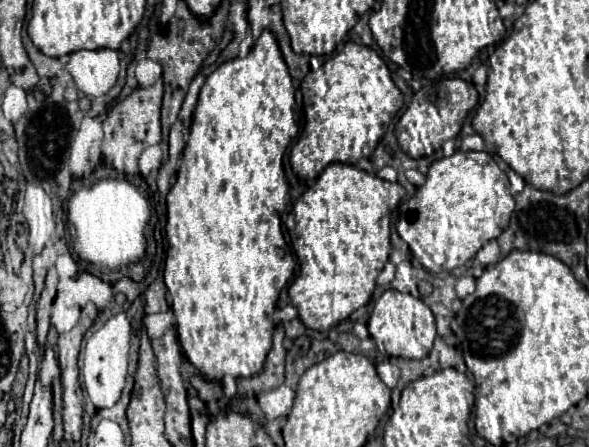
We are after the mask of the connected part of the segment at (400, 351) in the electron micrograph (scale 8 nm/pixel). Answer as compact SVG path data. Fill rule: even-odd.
M386 290L374 304L374 310L368 320L368 332L376 342L378 350L384 348L388 356L414 360L424 358L430 352L432 342L436 338L436 324L432 310L420 298L414 298L408 292Z

